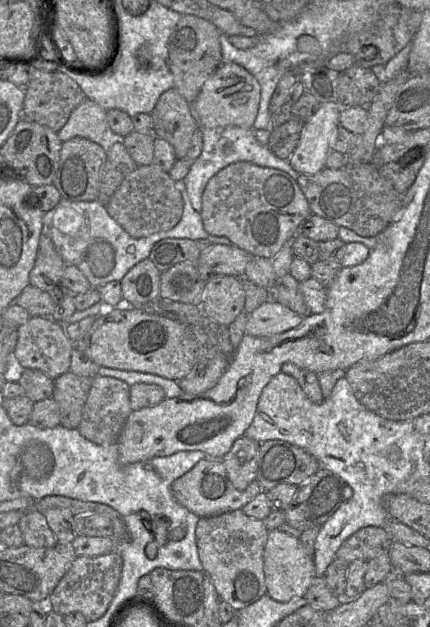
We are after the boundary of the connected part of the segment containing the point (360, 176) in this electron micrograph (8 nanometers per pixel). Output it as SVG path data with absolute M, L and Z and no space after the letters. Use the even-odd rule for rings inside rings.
M373 163L346 165L340 169L324 168L314 175L295 179L312 214L338 227L345 227L361 237L375 237L396 217L402 195Z

